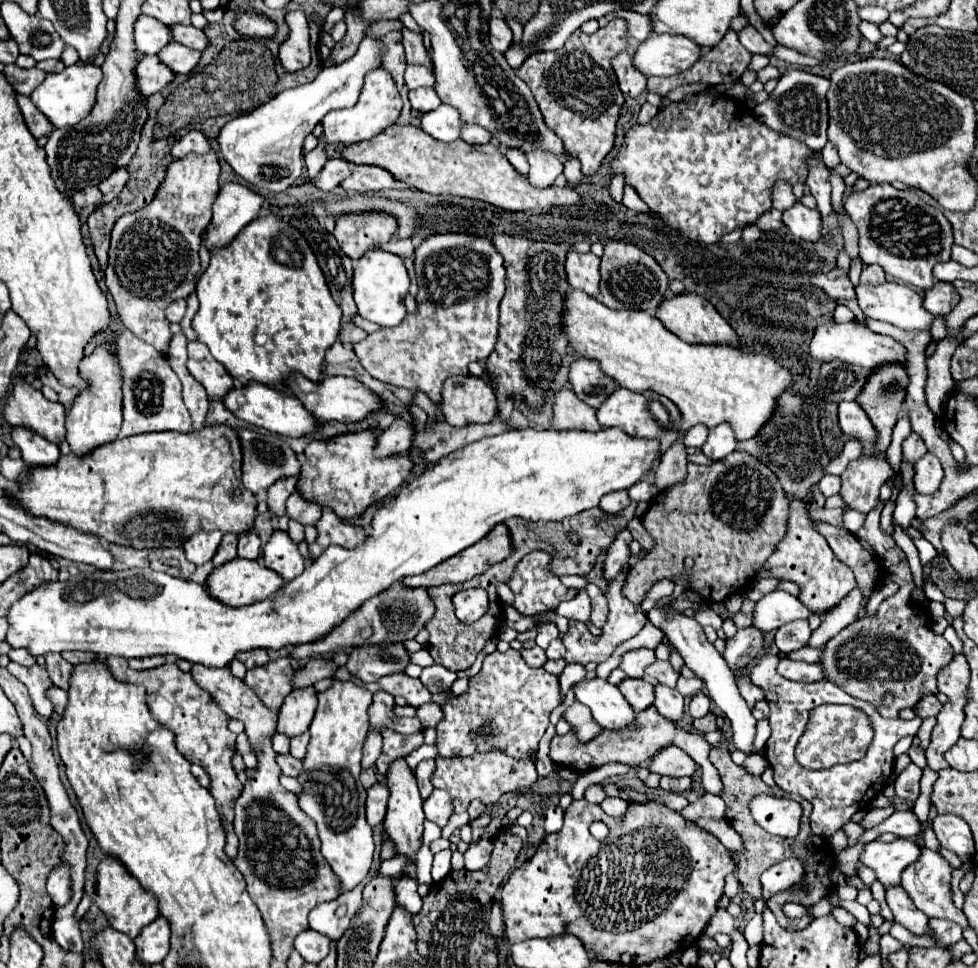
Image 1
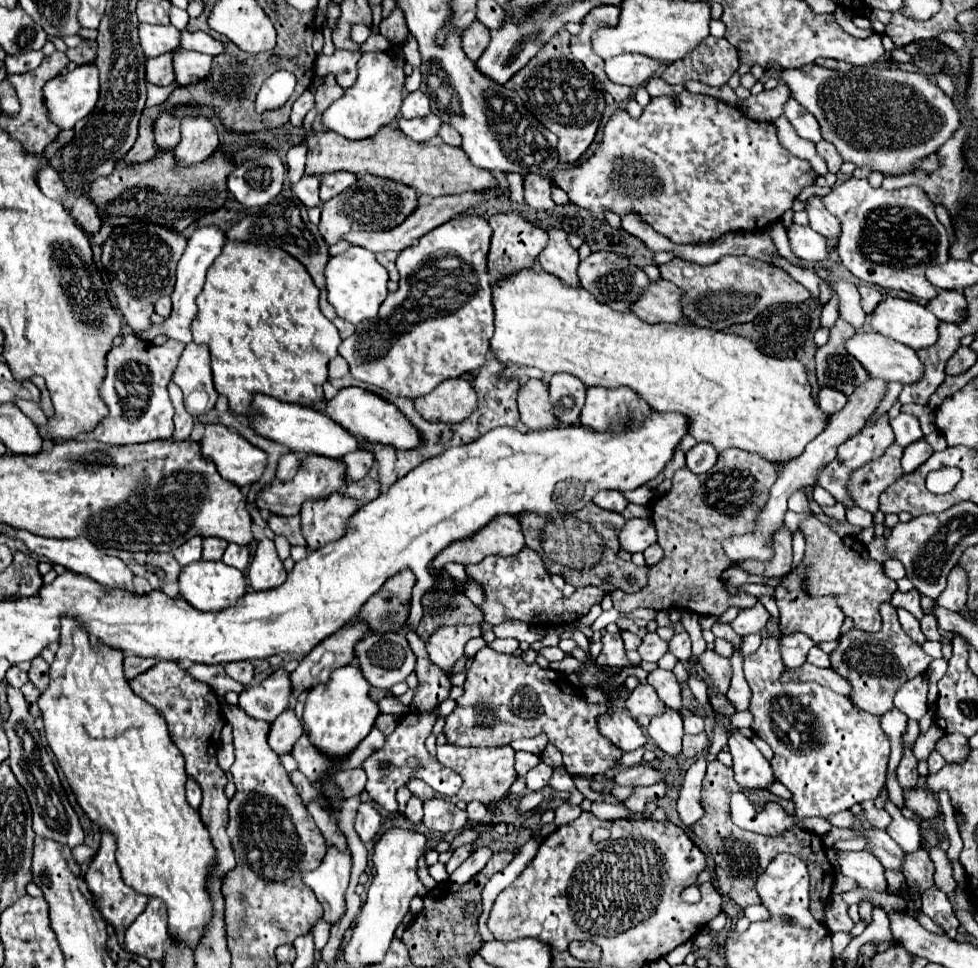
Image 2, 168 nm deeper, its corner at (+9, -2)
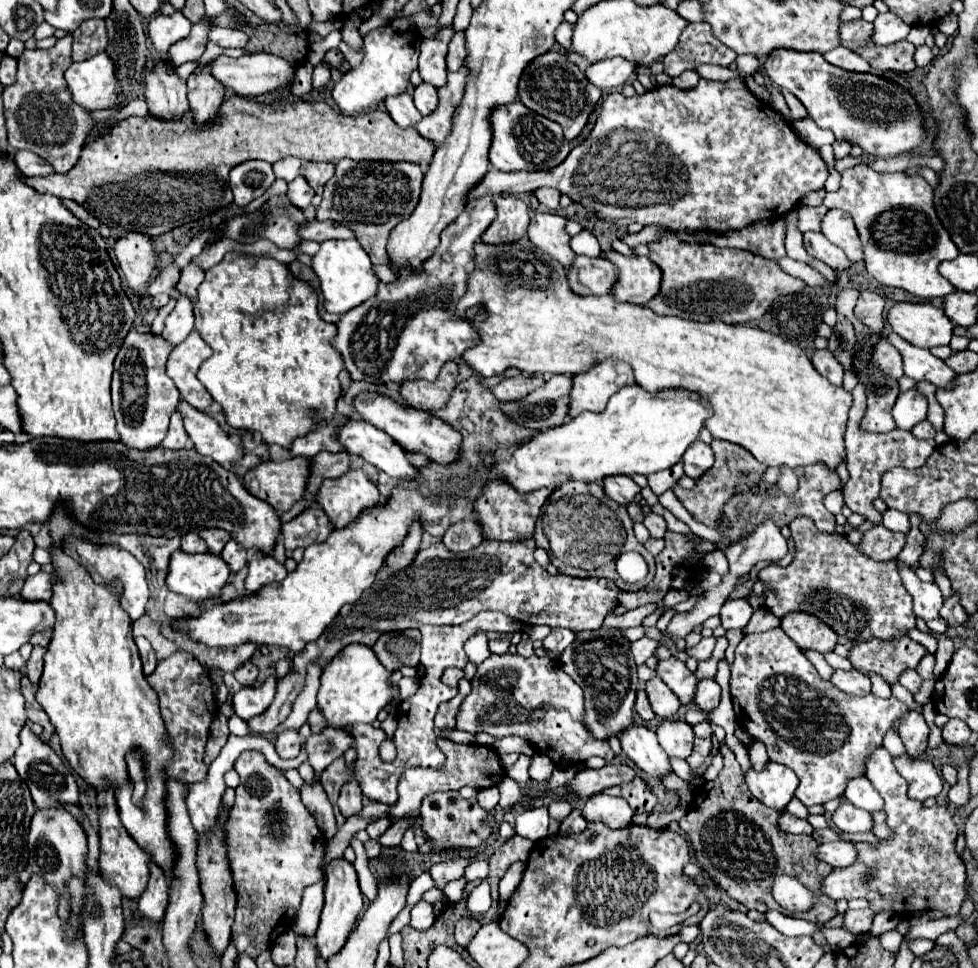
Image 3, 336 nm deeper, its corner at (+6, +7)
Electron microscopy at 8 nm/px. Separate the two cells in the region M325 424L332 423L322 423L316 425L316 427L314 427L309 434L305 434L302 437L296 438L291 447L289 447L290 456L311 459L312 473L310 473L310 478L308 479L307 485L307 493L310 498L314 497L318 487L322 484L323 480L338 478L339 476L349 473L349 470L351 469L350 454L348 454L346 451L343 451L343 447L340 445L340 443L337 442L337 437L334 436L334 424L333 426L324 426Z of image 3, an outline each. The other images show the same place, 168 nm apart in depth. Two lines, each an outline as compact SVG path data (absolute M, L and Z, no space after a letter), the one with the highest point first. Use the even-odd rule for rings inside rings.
M332 423L318 424L309 434L296 438L289 447L290 456L312 459L323 451L332 453L343 451L343 447L337 442L337 437L334 436L334 424L333 426L324 426L325 424Z
M323 451L311 459L312 473L308 479L307 493L310 498L314 497L323 480L338 478L349 473L350 454L346 451L335 453Z

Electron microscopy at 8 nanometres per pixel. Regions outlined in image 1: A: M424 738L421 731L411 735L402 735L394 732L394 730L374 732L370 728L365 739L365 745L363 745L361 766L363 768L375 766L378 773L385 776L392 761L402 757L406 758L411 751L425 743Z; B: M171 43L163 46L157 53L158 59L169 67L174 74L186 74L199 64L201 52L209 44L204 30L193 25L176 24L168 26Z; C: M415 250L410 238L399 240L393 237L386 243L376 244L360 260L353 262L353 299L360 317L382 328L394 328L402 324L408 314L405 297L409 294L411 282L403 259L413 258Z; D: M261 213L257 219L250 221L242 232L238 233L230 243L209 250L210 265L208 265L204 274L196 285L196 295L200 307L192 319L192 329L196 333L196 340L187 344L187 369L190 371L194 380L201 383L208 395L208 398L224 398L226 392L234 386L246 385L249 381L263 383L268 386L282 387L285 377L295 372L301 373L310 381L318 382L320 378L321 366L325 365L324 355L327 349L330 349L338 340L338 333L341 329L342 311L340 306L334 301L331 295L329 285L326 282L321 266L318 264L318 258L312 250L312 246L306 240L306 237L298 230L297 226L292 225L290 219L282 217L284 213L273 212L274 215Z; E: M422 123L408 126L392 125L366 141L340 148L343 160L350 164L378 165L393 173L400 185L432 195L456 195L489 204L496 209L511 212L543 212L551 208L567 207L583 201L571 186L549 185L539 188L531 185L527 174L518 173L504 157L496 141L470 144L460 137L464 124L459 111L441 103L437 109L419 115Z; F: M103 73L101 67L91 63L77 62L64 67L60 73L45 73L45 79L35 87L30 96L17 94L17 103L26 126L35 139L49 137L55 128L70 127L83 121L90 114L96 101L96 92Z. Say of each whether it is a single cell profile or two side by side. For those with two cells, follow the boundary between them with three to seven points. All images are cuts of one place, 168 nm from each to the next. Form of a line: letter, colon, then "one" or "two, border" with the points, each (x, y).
A: two, border (381, 732), (382, 746), (375, 760), (375, 765)
B: two, border (173, 41), (180, 42), (200, 52)
C: two, border (375, 248), (393, 252), (403, 258)
D: two, border (195, 342), (201, 342), (205, 346), (211, 355), (225, 367), (236, 384)
E: two, border (419, 124), (423, 131), (444, 142), (449, 143), (460, 138)
F: two, border (29, 96), (28, 98), (31, 102), (49, 120), (54, 128)

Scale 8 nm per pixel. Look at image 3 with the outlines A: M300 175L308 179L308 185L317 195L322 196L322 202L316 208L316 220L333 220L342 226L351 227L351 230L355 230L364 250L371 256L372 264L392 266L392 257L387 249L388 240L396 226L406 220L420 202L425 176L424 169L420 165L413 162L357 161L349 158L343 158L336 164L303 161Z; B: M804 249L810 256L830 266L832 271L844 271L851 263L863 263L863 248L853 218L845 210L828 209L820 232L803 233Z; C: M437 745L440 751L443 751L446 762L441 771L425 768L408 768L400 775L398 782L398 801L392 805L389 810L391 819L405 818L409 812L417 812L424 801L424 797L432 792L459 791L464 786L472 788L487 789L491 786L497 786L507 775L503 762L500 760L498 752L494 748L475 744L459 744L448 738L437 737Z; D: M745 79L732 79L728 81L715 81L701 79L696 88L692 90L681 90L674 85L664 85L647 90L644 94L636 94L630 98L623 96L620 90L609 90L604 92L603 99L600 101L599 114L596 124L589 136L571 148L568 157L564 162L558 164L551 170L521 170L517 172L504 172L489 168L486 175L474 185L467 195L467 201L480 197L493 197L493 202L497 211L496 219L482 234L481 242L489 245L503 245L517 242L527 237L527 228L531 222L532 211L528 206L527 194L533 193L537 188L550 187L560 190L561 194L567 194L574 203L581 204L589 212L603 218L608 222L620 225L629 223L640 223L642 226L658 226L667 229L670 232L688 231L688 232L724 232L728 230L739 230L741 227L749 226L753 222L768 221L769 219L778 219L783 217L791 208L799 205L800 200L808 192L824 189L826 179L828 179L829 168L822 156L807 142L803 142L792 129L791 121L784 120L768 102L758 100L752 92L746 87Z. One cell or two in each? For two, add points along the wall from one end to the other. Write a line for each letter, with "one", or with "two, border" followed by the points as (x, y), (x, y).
A: two, border (336, 164), (335, 173), (323, 186), (322, 193)
B: two, border (819, 232), (835, 243), (850, 263)
C: one
D: two, border (493, 197), (500, 194), (511, 194), (523, 198)

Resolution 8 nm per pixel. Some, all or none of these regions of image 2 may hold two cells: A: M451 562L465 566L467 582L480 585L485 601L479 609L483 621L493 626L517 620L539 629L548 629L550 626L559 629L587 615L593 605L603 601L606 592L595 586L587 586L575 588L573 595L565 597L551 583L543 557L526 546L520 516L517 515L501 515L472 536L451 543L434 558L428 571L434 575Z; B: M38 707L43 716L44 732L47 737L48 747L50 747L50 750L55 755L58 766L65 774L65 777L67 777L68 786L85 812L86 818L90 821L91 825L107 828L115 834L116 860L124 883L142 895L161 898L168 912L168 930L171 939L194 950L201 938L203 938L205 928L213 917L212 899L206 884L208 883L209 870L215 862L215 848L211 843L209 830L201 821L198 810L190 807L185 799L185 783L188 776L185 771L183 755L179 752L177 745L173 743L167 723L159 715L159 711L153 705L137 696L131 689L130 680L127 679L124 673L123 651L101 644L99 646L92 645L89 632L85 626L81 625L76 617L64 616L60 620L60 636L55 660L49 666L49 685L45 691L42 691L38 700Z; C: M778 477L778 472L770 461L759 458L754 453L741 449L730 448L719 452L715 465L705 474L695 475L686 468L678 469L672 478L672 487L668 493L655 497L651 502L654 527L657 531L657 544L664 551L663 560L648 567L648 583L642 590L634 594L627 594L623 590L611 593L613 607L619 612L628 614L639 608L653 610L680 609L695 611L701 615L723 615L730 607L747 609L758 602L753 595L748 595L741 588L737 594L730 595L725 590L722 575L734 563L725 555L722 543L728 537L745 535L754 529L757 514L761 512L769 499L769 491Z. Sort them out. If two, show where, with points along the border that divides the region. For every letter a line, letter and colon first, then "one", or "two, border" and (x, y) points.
A: two, border (525, 546), (514, 554), (490, 554), (478, 562), (469, 563), (465, 566)
B: one
C: one

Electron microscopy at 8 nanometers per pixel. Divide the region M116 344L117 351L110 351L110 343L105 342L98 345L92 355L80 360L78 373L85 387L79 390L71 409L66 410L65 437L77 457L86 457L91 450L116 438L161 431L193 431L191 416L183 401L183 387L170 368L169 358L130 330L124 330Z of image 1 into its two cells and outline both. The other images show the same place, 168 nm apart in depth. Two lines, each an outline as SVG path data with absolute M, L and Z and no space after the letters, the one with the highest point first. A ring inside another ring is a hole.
M124 330L116 344L123 373L123 423L118 438L161 431L193 431L193 422L183 401L183 387L170 368L169 358L130 330Z
M110 343L98 345L92 355L82 358L79 363L79 377L83 379L85 387L79 390L74 404L66 410L65 437L72 453L77 457L86 457L91 450L98 449L116 441L123 423L123 373L119 366L118 351L110 351Z

